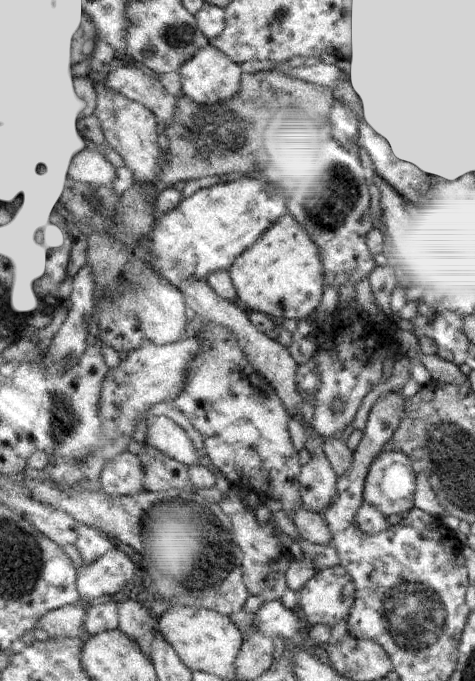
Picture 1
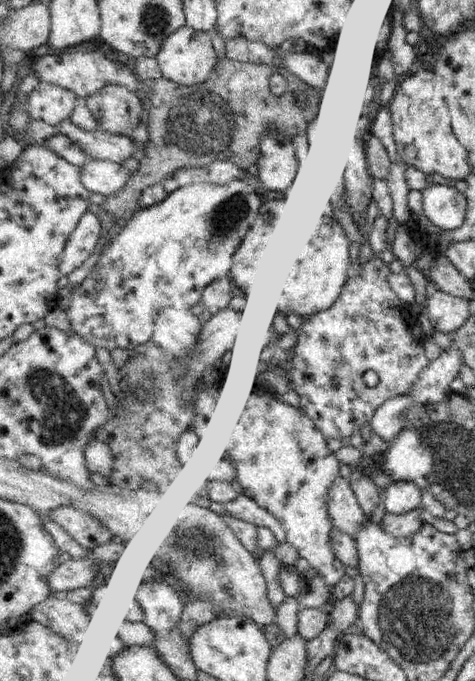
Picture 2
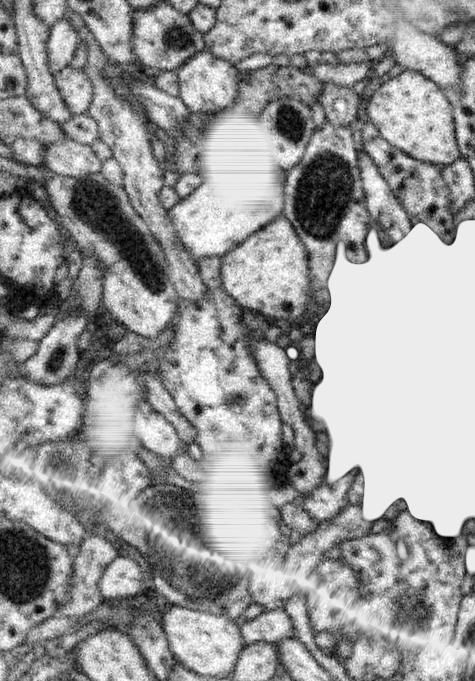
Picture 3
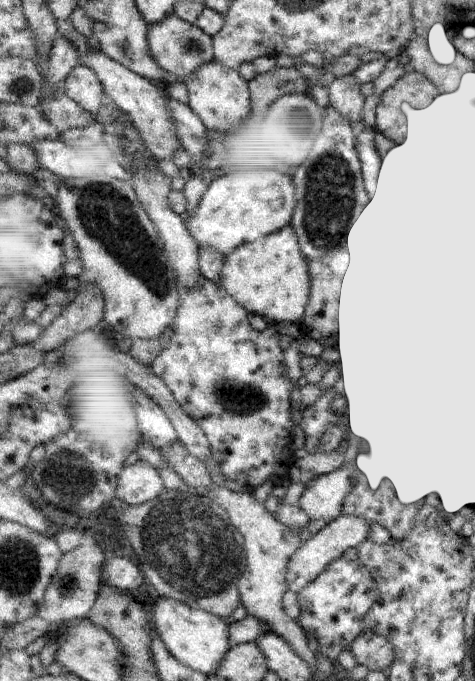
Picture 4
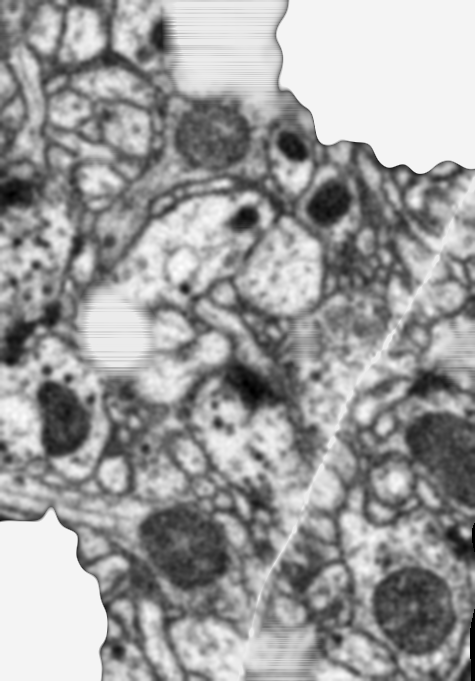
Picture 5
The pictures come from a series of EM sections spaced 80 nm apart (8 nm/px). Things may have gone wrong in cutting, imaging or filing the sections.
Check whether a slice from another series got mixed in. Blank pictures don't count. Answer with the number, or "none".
none

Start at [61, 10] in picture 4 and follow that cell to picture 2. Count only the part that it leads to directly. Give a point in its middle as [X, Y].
[28, 29]

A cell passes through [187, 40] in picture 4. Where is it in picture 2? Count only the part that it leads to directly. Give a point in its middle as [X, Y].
[141, 8]

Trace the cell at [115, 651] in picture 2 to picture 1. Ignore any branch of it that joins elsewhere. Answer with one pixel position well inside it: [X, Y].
[68, 622]

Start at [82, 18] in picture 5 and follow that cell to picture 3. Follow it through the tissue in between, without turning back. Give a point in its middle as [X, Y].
[63, 42]

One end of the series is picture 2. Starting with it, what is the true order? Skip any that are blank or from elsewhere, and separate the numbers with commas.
2, 5, 1, 3, 4

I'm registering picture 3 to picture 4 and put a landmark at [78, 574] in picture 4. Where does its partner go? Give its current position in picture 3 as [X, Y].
[85, 578]

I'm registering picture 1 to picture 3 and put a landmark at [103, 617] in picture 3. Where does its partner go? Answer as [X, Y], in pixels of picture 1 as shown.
[96, 613]

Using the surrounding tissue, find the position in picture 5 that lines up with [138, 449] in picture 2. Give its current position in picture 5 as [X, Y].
[144, 458]

